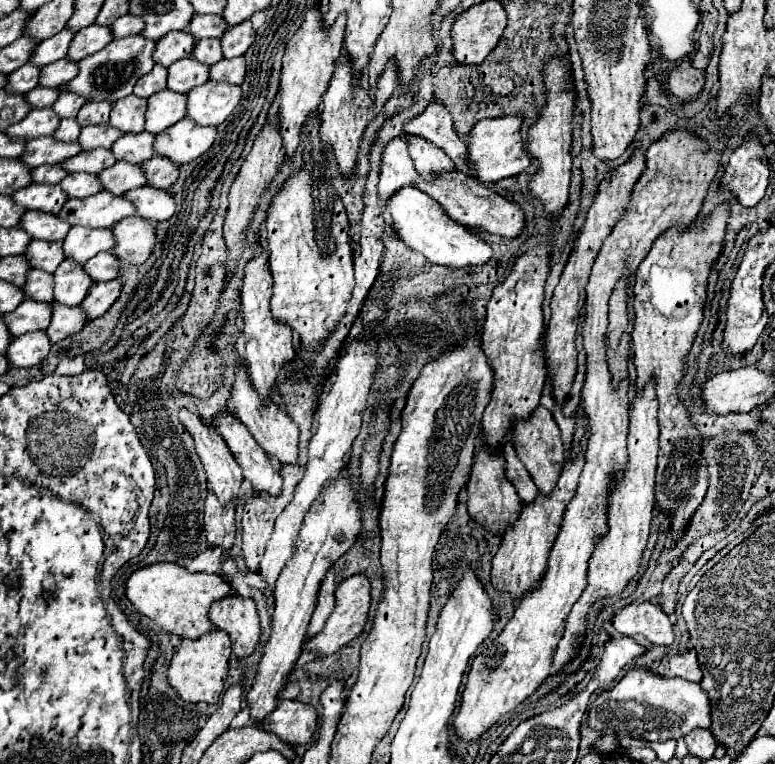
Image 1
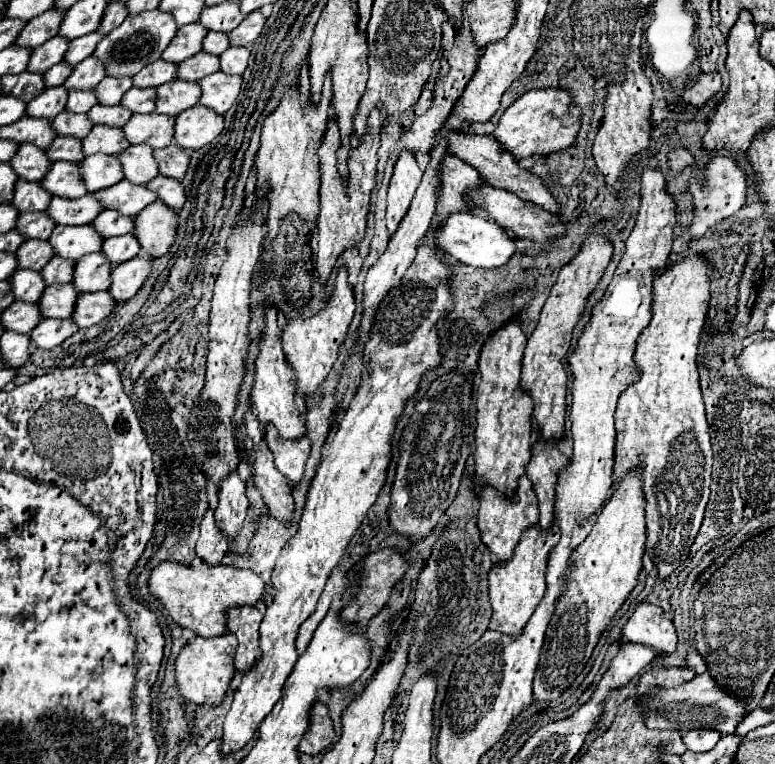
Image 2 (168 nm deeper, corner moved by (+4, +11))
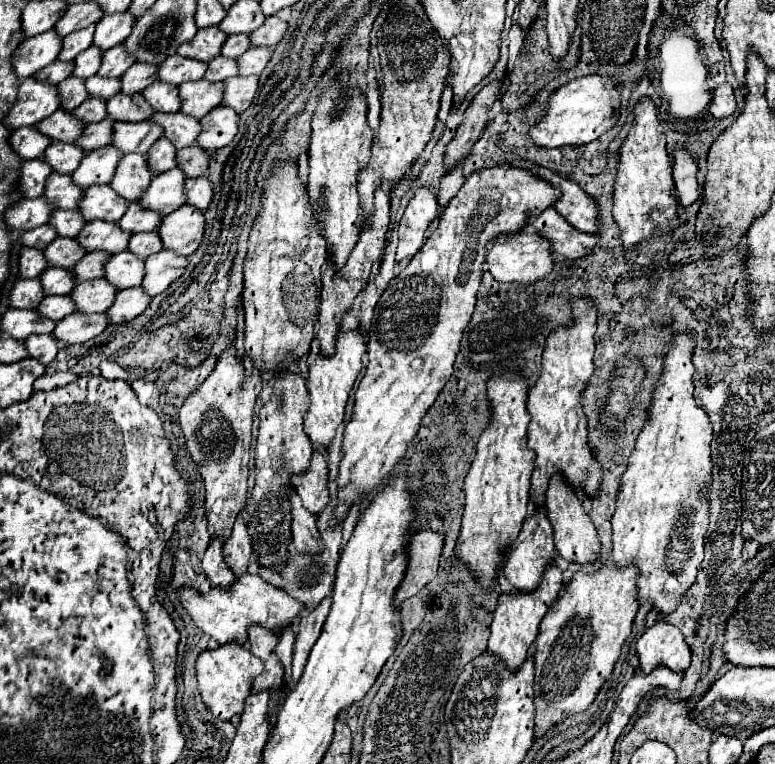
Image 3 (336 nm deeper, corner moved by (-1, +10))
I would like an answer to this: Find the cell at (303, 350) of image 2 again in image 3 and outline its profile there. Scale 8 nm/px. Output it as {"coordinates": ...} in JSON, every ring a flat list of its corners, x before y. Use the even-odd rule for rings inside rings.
{"coordinates":[[360,330,356,332,340,332,336,342,336,354,332,358,326,358,322,354,316,354,314,364,308,370,308,394,310,394,310,410,304,416,304,432,312,442,314,450,326,450,336,434,336,428,344,422,344,408,348,402,348,396,352,392,352,386,362,370,362,354,366,346,362,342]]}

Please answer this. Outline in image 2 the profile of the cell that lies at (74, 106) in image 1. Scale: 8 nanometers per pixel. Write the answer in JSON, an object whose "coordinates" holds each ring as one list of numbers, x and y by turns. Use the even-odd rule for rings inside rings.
{"coordinates":[[87,57,79,65,73,67,73,73,69,75,69,81,63,83,67,91,73,89,93,89,101,79,105,77,103,65,95,57]]}

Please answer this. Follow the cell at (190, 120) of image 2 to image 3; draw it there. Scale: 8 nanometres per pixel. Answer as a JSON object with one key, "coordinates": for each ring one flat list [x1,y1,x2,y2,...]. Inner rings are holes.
{"coordinates":[[226,106,214,108,200,120,202,134,198,136,198,144,210,152,228,146,238,132,238,120,240,116,234,110]]}

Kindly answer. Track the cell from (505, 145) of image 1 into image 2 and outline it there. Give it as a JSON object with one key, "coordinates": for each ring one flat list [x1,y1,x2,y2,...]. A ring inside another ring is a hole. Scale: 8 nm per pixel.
{"coordinates":[[531,89,513,101,501,115,493,139,517,161,531,155,547,155,575,143,579,131,579,109,571,105,571,97,563,89]]}

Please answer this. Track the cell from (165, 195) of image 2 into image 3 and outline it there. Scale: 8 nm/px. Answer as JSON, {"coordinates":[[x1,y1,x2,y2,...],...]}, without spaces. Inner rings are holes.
{"coordinates":[[206,176,190,178,184,184,184,192,188,196,188,204,196,206,198,210,206,210,214,200,214,186]]}

